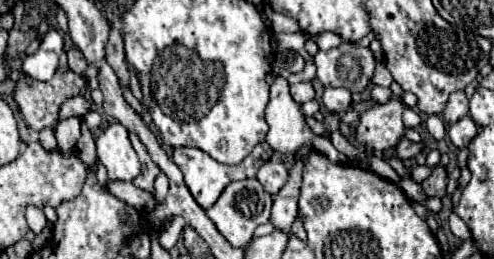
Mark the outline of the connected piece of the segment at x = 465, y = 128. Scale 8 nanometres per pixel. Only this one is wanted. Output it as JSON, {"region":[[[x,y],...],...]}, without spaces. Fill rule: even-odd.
{"region":[[[471,117],[459,119],[457,123],[453,123],[453,125],[449,127],[451,143],[453,143],[455,147],[459,147],[459,149],[467,147],[475,135],[477,135],[477,123],[475,123]]]}

